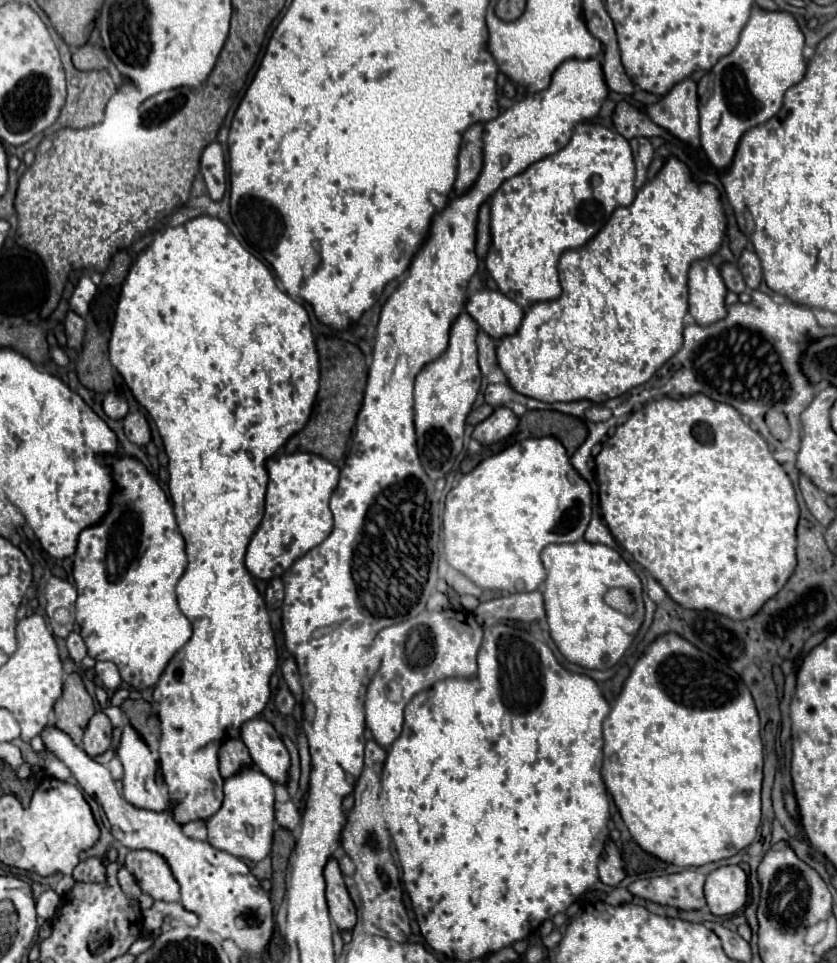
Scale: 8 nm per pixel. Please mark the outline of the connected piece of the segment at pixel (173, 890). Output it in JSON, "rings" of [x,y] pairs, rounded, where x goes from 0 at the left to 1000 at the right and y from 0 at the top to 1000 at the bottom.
{"rings":[[[158,883],[151,889],[153,906],[165,916],[167,924],[179,928],[184,935],[213,937],[213,916],[208,914],[198,893],[179,883]]]}

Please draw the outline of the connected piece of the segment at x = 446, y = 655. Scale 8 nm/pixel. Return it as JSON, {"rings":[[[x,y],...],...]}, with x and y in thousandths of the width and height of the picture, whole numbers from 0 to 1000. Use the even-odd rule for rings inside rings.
{"rings":[[[526,633],[526,636],[504,636],[497,642],[483,644],[478,648],[464,650],[452,656],[449,660],[449,671],[456,673],[459,683],[456,692],[444,704],[440,712],[440,723],[437,723],[437,754],[444,758],[447,768],[456,775],[464,777],[480,760],[483,752],[483,735],[485,731],[504,717],[511,717],[519,708],[533,706],[533,704],[566,704],[571,700],[571,675],[578,663],[576,650],[569,646],[566,638],[557,633]]]}

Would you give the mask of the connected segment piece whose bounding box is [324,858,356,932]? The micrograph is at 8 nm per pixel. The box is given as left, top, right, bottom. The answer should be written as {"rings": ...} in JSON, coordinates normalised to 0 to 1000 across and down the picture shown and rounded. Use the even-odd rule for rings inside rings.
{"rings":[[[399,891],[389,899],[387,910],[389,910],[389,935],[392,935],[397,957],[406,968],[421,966],[425,962],[425,943],[416,930],[416,924],[409,914],[409,906]]]}

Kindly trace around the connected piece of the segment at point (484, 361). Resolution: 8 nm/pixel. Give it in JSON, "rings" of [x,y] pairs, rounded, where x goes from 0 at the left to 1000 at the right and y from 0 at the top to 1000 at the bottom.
{"rings":[[[571,345],[571,380],[578,390],[583,390],[593,382],[593,355],[581,349],[581,345]]]}

